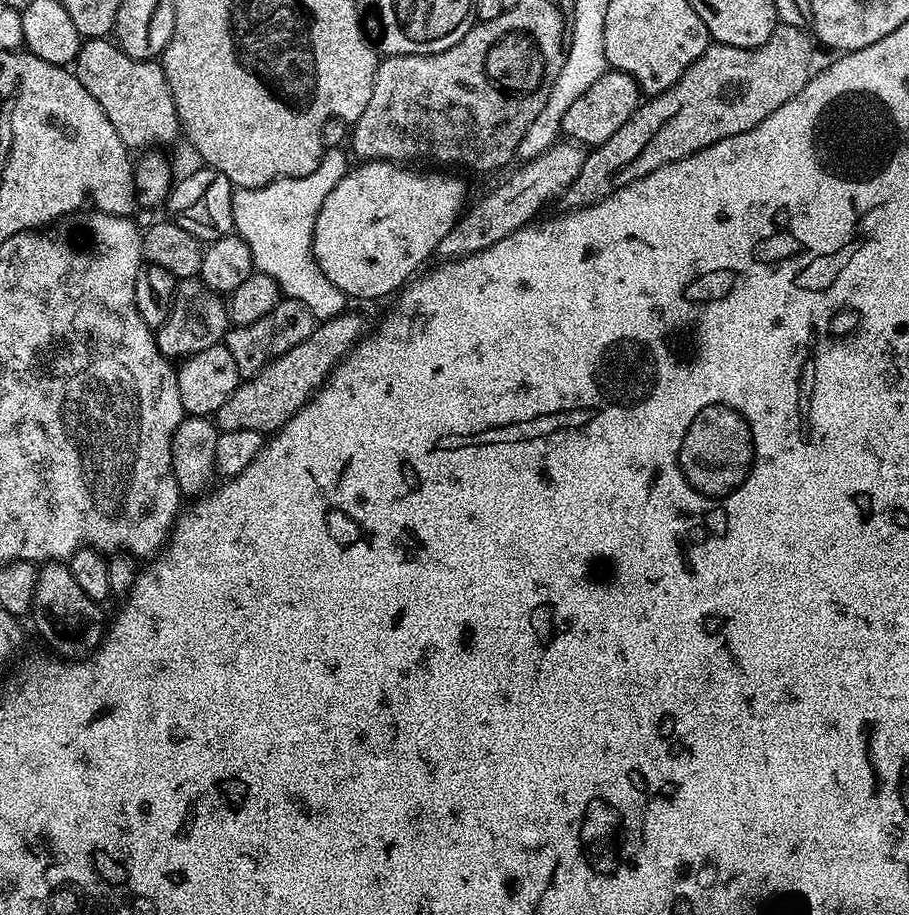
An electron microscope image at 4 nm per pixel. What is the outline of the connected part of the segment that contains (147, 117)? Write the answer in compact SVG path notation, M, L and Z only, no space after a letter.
M88 38L80 45L74 71L78 82L90 90L90 98L102 106L106 118L118 130L128 149L152 150L156 144L172 144L181 135L180 119L166 82L163 67L156 60L135 60L111 39Z

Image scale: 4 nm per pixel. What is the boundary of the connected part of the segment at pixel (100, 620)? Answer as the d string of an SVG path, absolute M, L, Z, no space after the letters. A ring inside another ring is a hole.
M44 562L39 565L39 576L36 584L36 594L34 599L34 614L36 612L36 628L40 631L40 636L53 648L57 657L69 662L73 660L83 660L92 655L99 648L104 640L106 631L106 616L100 613L101 605L97 601L83 593L82 586L74 582L74 574L68 569L64 562Z

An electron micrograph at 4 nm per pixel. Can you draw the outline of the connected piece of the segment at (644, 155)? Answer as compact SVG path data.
M777 23L776 28L757 48L739 48L715 42L709 43L699 58L664 92L641 103L636 113L604 144L595 145L585 155L582 170L574 182L564 191L562 203L565 209L588 208L600 200L605 200L612 192L622 186L658 170L675 160L686 158L714 142L722 142L722 138L730 138L734 134L749 132L758 122L762 122L778 106L790 102L794 94L806 86L812 68L812 44L814 40L804 28L795 28L789 24Z

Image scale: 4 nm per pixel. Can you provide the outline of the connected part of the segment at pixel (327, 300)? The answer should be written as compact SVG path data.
M343 147L330 148L320 157L318 170L314 170L314 174L298 178L282 176L266 186L236 188L232 193L232 226L235 235L240 236L250 248L253 269L274 278L281 293L289 300L302 302L302 306L306 306L306 310L310 310L310 314L318 322L333 320L350 304L349 297L338 290L338 286L334 286L334 282L330 282L326 274L322 274L312 249L316 215L322 210L322 202L326 202L326 194L330 194L330 190L334 190L334 186L338 186L338 182L342 182L344 175L349 172L348 160L350 161L349 153Z

